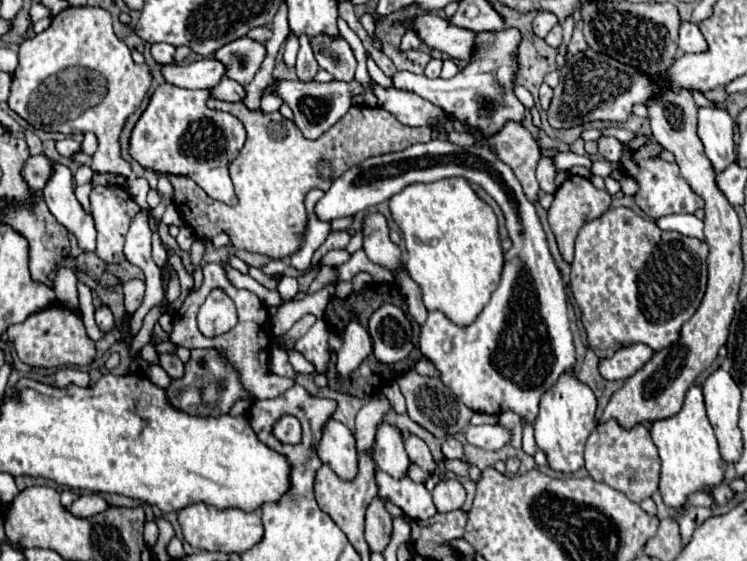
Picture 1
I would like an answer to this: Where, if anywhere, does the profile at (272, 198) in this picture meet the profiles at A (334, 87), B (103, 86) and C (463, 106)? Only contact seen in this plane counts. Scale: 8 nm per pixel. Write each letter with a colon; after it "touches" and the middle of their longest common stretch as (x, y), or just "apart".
A: touches (322, 132)
B: apart
C: apart

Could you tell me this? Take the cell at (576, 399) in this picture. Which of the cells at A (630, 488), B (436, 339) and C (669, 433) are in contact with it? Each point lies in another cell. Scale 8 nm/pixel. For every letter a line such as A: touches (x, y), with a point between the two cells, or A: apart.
A: touches (585, 445)
B: touches (547, 389)
C: apart

